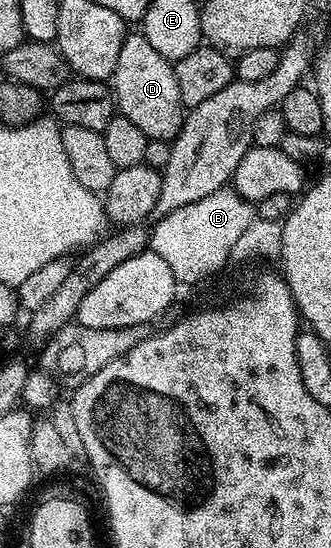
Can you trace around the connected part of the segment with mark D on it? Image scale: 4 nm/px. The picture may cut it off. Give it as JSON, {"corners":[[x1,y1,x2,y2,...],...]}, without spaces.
{"corners":[[127,32,120,47,120,59,116,59,112,92,117,112,132,119,132,123,144,131,147,139,173,142,182,130,184,106,180,99,180,87,176,84,174,66,164,59,164,55,160,55,160,51,156,51,156,47,141,32]]}

